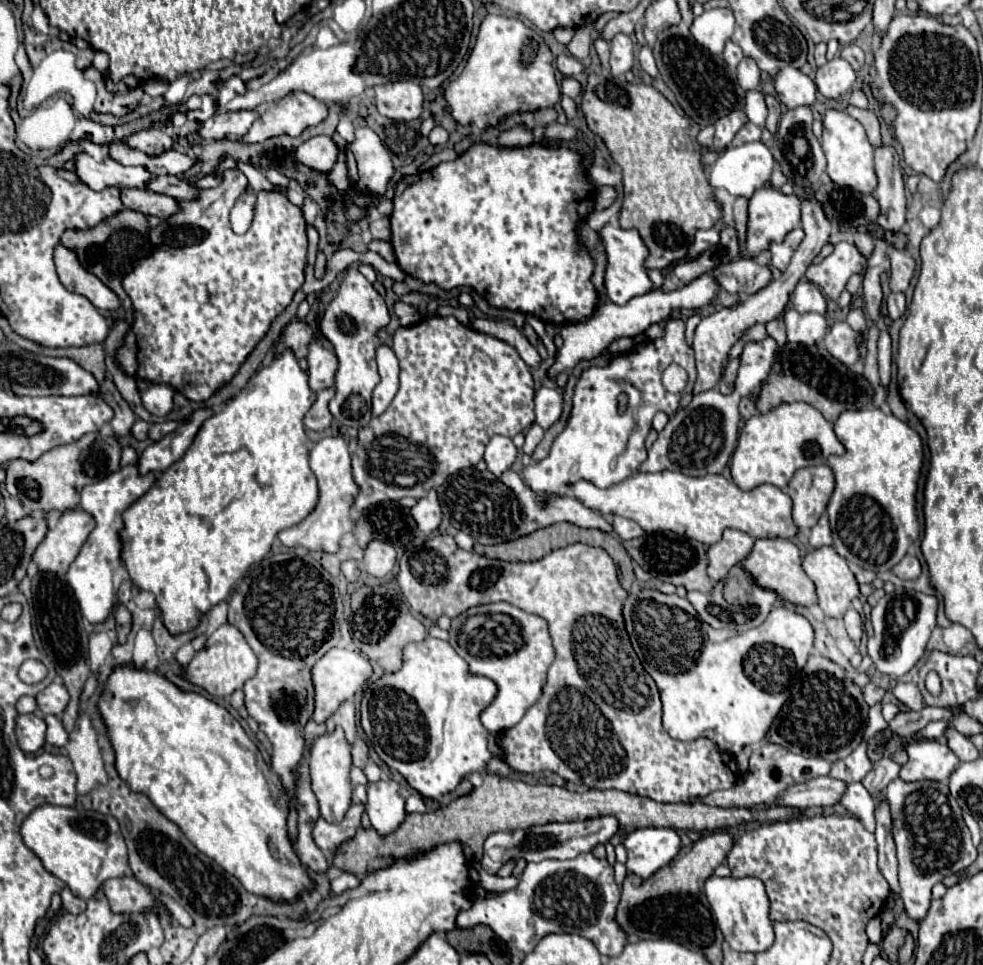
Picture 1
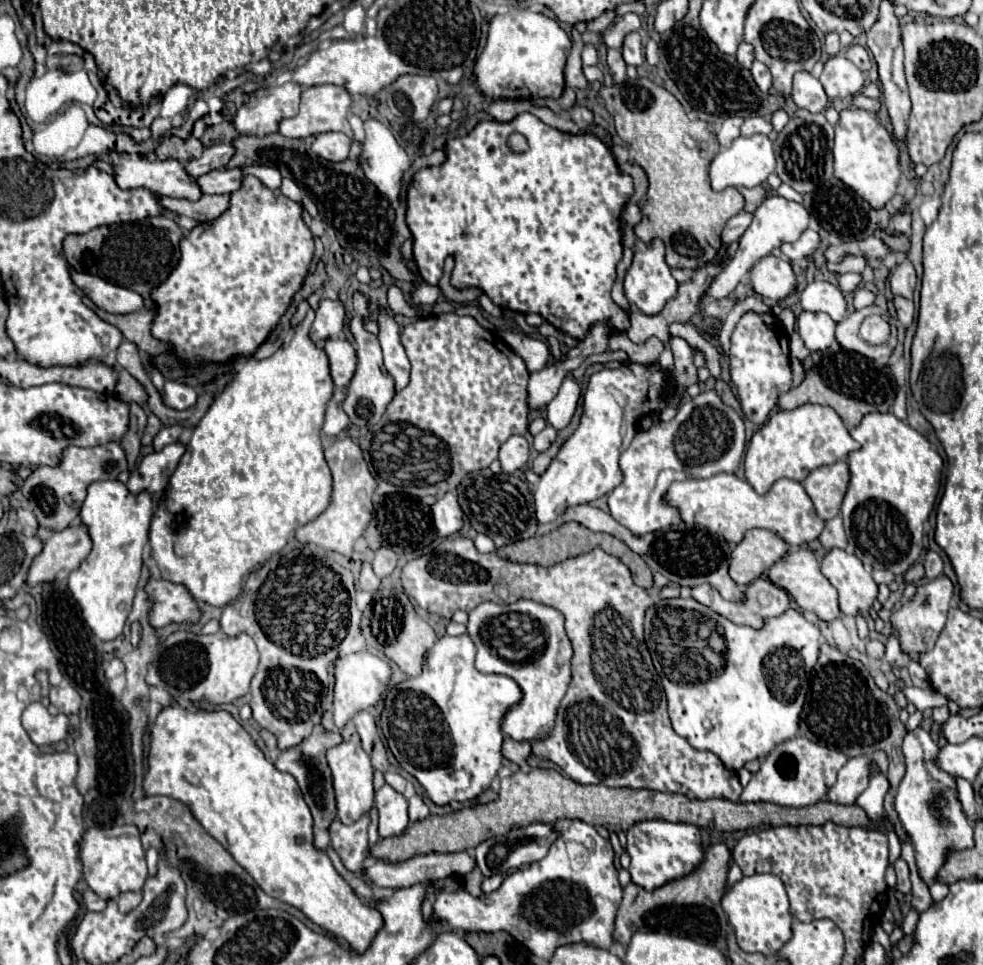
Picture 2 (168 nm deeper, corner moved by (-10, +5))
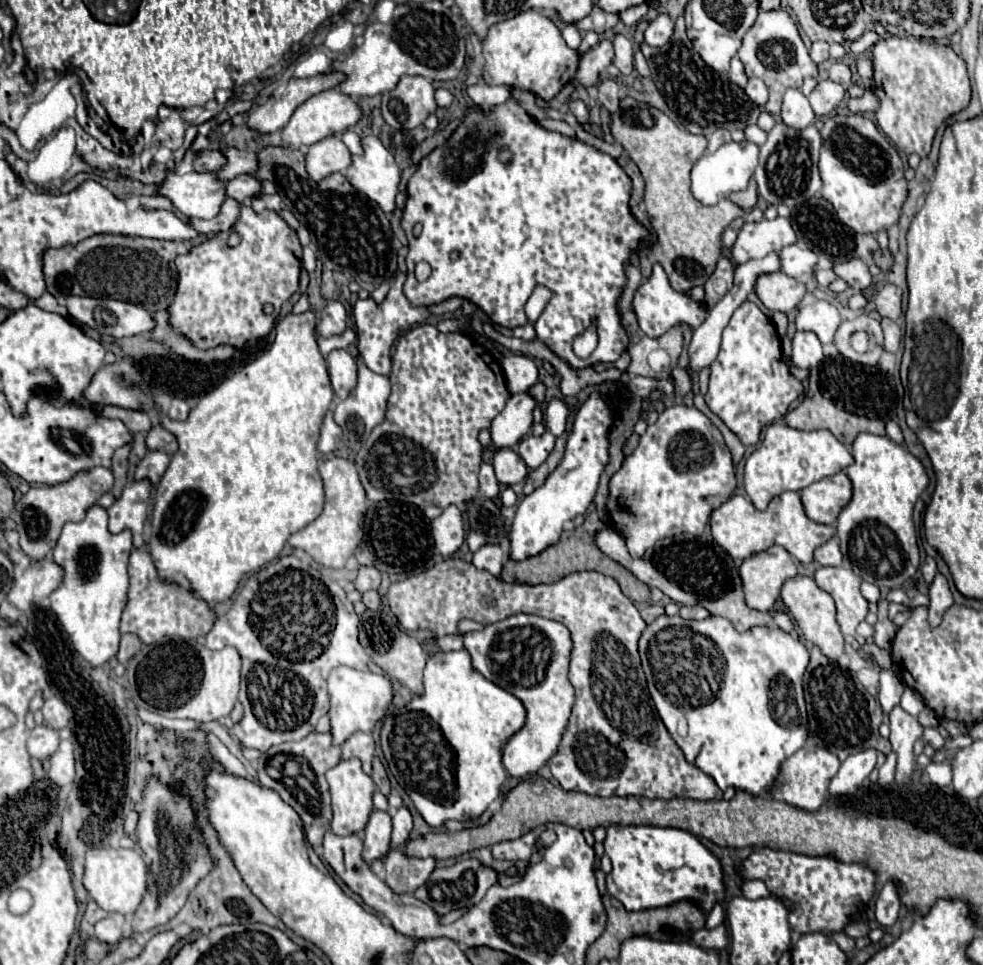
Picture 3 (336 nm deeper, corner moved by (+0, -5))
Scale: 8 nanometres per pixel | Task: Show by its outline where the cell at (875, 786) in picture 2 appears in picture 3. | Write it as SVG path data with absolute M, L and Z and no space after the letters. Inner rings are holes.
M891 752L885 760L885 764L879 768L879 786L891 784L893 776L895 776L895 754Z

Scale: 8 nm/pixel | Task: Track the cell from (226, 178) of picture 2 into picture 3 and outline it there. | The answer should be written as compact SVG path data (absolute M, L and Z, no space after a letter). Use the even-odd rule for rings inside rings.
M241 174L227 182L227 196L237 202L243 202L243 198L247 196L257 196L259 188L261 188L261 182L257 178L253 178L251 174Z

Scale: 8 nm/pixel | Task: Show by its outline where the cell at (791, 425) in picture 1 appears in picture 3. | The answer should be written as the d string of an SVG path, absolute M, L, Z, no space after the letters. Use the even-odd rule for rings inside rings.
M773 422L765 428L763 440L759 448L747 458L745 462L745 474L743 474L743 486L751 502L759 508L765 510L769 500L781 492L787 490L803 490L805 486L825 478L833 476L845 466L853 462L853 456L849 448L839 442L829 430L795 430L783 422Z

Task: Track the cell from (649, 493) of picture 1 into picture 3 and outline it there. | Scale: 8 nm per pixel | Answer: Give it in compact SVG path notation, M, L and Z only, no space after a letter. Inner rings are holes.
M783 492L775 496L769 502L767 510L757 510L749 498L733 494L719 508L711 512L709 524L713 540L719 542L719 546L723 546L723 550L727 550L727 554L731 554L731 558L737 560L745 560L753 552L761 552L773 544L779 544L801 564L807 564L813 560L813 550L835 534L833 526L817 524L807 518L797 492Z

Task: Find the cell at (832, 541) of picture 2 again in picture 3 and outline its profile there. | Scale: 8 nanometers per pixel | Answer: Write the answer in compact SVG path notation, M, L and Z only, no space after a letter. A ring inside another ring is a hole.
M835 538L819 546L813 556L815 556L815 562L819 562L821 566L841 566L841 552L839 552L839 544Z

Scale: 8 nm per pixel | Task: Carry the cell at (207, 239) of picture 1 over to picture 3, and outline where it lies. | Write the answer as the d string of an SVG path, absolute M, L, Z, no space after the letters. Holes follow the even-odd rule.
M241 204L241 214L233 228L193 246L189 254L177 258L177 268L179 286L167 308L171 328L201 350L219 344L241 348L245 342L265 338L275 326L283 302L297 292L301 244L295 230L275 210L257 214L253 208ZM229 232L241 236L235 248L227 246ZM265 302L271 302L275 308L271 316L263 314Z

